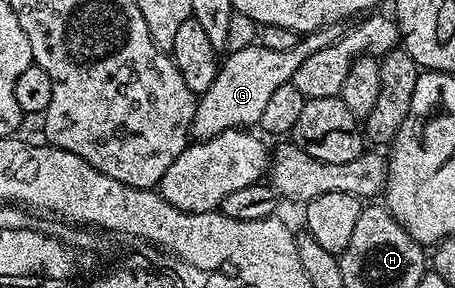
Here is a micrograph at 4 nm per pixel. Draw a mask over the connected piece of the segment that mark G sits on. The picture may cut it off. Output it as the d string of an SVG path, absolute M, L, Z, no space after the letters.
M339 22L327 24L325 28L319 28L313 32L301 35L291 50L270 50L265 48L263 44L255 42L244 49L229 51L226 55L228 57L225 60L223 57L216 69L214 82L210 82L210 90L199 93L196 109L194 110L194 118L192 119L191 135L197 141L206 141L214 138L216 135L221 135L223 131L230 131L232 129L248 130L253 126L259 125L262 118L262 110L266 110L267 102L274 95L274 90L278 90L278 86L291 82L294 78L294 72L298 70L298 66L302 66L310 54L315 54L318 50L323 50L332 44L336 44L345 32L345 25Z

